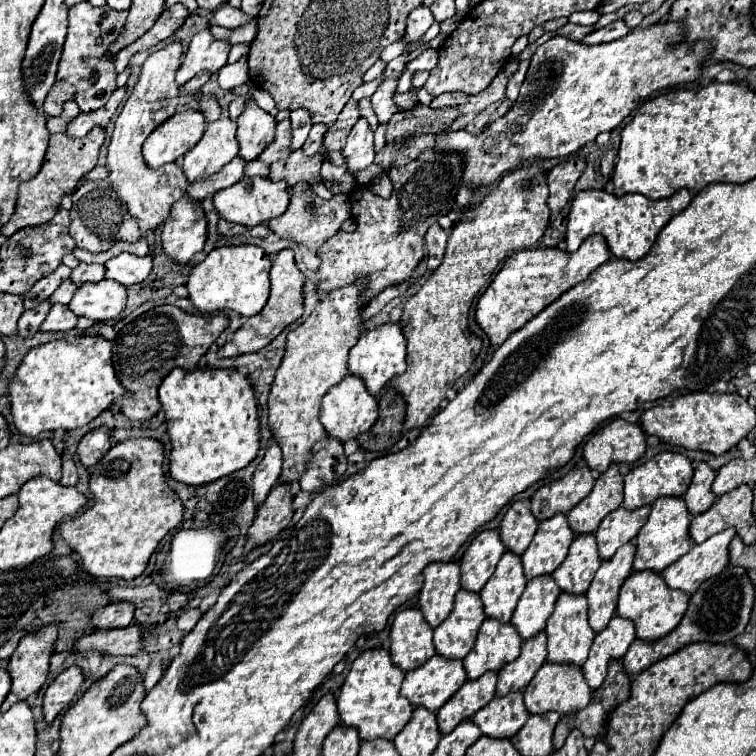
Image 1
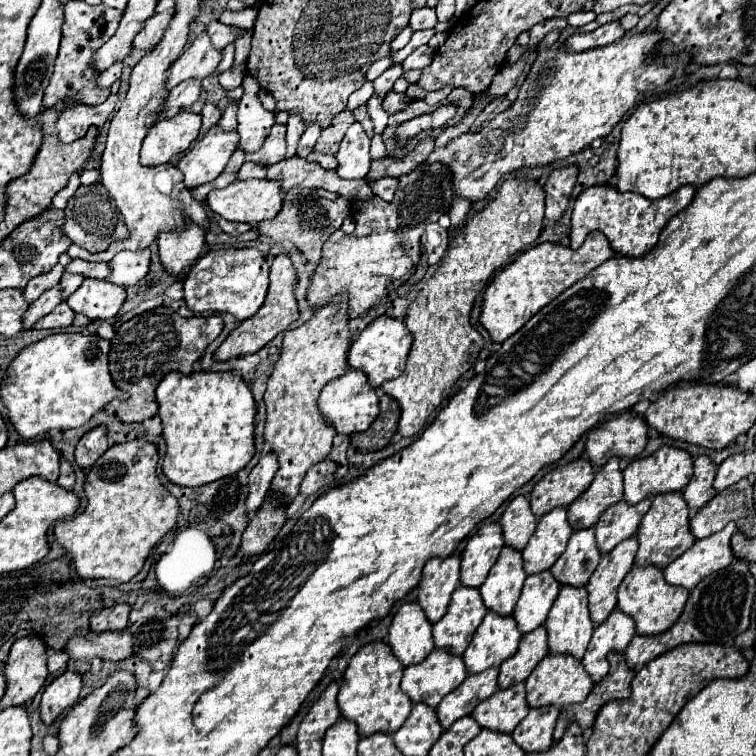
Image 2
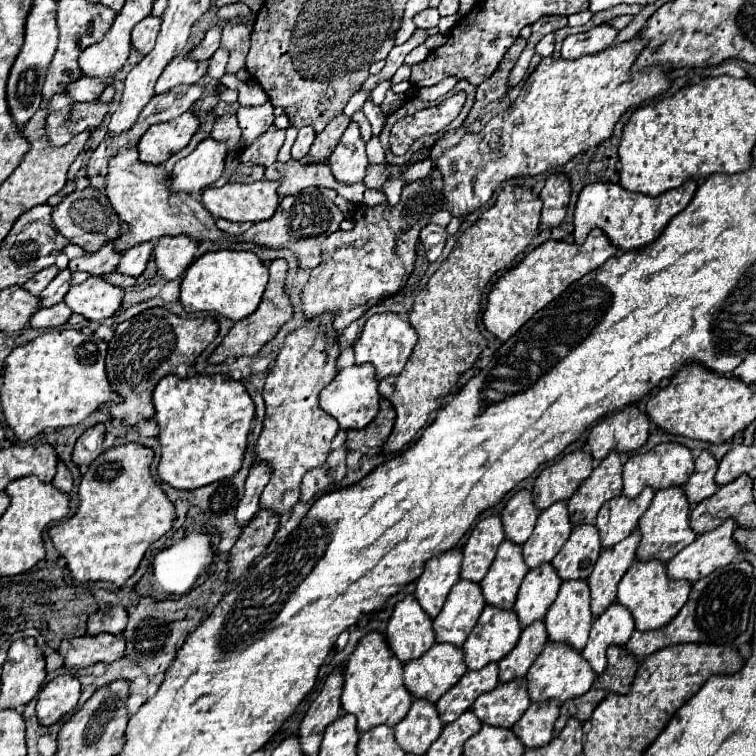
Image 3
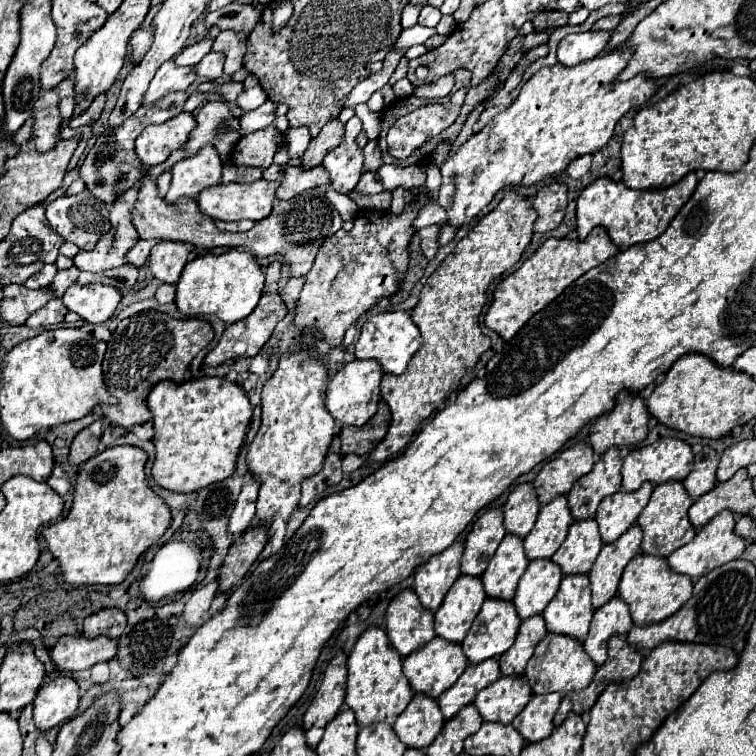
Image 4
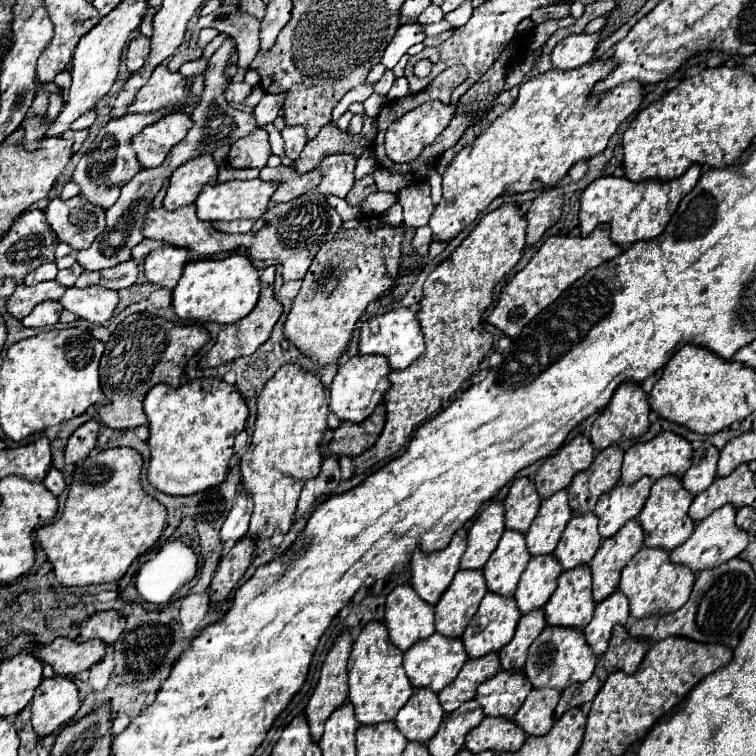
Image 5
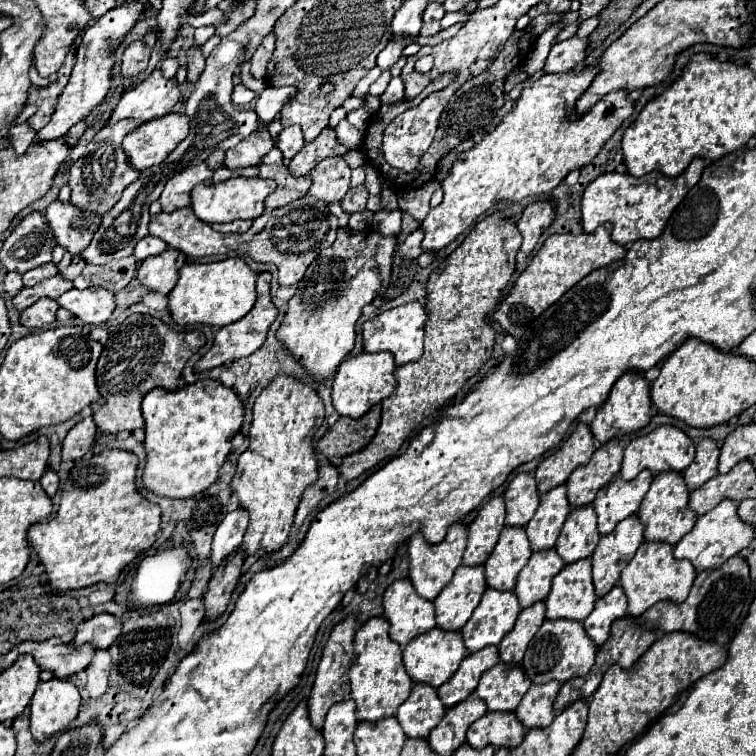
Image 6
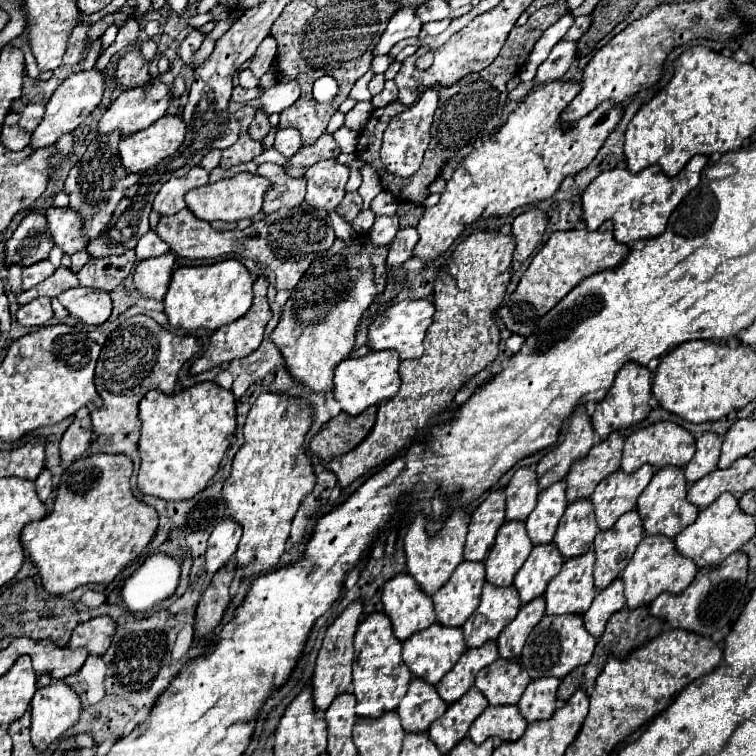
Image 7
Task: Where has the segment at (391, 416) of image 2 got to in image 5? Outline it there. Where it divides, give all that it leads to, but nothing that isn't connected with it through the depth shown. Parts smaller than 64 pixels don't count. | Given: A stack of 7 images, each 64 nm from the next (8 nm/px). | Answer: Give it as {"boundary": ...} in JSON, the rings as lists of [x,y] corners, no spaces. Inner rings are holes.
{"boundary":[[[378,404],[376,410],[360,424],[342,422],[334,430],[334,438],[328,442],[328,452],[334,458],[340,456],[358,456],[360,452],[368,450],[380,436],[384,428],[384,404]]]}

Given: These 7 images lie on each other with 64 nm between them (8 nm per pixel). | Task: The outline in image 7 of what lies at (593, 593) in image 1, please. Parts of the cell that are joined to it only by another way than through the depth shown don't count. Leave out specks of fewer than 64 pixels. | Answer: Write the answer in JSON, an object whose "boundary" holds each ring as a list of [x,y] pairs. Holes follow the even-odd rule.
{"boundary":[[[636,508],[622,514],[610,530],[602,530],[596,534],[594,538],[596,588],[606,588],[614,578],[622,574],[642,538],[644,528]]]}

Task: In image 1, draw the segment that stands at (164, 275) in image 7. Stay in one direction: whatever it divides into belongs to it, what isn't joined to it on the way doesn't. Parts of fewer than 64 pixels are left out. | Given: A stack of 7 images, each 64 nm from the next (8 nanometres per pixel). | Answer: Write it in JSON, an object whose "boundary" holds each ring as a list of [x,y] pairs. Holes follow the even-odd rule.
{"boundary":[[[192,198],[176,202],[172,206],[172,220],[162,228],[160,242],[170,260],[188,264],[194,254],[202,252],[206,242],[206,216],[202,206]]]}

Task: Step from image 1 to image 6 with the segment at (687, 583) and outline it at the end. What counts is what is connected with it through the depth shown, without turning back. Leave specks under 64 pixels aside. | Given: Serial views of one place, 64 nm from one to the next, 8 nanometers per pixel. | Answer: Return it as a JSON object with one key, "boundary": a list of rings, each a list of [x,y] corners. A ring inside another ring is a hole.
{"boundary":[[[726,498],[726,500],[722,500],[718,506],[714,506],[710,512],[698,516],[694,528],[692,528],[688,534],[684,534],[682,540],[674,546],[674,556],[676,556],[676,558],[686,558],[686,560],[690,560],[690,562],[698,568],[696,558],[698,558],[698,554],[700,554],[708,544],[714,544],[714,542],[722,544],[722,548],[724,548],[722,560],[728,560],[730,556],[734,556],[734,554],[738,554],[740,550],[744,550],[744,548],[752,542],[752,538],[754,538],[754,526],[752,526],[752,524],[746,524],[744,520],[740,520],[740,516],[738,516],[736,510],[738,510],[738,502]]]}

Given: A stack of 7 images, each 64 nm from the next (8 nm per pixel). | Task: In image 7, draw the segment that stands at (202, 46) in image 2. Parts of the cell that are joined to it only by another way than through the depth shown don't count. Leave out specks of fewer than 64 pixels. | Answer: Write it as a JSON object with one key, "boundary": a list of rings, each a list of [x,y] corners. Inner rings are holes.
{"boundary":[[[152,78],[148,90],[124,90],[104,112],[98,122],[98,140],[120,130],[120,136],[130,136],[148,128],[166,114],[170,106],[170,88]]]}

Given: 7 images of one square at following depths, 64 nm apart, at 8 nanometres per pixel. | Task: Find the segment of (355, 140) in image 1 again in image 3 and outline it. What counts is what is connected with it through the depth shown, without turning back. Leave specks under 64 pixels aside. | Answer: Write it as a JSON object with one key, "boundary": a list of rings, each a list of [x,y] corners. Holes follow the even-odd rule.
{"boundary":[[[352,120],[352,124],[346,128],[342,140],[338,142],[336,150],[326,160],[326,166],[332,170],[334,178],[342,184],[356,184],[362,182],[368,158],[364,152],[364,142],[360,138],[358,124]]]}

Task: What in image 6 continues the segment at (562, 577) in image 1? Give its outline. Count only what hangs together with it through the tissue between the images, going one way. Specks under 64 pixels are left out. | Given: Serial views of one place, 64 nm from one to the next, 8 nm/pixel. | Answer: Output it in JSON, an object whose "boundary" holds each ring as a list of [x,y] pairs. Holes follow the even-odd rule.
{"boundary":[[[590,506],[572,508],[556,540],[556,552],[566,564],[570,564],[592,556],[598,540],[600,540],[600,532],[596,528],[594,508]]]}

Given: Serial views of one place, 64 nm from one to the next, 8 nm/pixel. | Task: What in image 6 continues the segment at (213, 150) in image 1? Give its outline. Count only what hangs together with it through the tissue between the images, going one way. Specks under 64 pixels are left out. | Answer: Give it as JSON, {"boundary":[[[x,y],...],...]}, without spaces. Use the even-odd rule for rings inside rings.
{"boundary":[[[198,164],[192,168],[186,168],[184,172],[178,172],[176,176],[172,176],[172,180],[168,180],[168,184],[164,186],[162,196],[158,198],[162,204],[162,212],[176,212],[180,208],[186,208],[190,204],[190,190],[204,182],[208,184],[212,180],[212,170],[206,168],[206,164]]]}

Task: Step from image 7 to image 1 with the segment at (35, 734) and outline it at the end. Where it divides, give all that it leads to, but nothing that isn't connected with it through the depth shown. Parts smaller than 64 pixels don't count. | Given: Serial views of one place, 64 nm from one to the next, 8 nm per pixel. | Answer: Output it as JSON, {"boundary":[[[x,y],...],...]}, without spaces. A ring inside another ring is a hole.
{"boundary":[[[70,666],[64,670],[48,688],[44,694],[44,720],[50,724],[62,710],[66,710],[78,696],[78,690],[84,682],[84,674],[78,666]]]}

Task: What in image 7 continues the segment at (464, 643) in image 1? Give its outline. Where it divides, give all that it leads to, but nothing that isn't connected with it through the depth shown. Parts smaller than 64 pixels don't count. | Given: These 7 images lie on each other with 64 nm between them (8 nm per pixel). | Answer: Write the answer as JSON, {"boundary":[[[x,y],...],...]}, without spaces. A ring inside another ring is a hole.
{"boundary":[[[464,560],[452,574],[452,580],[432,596],[438,622],[444,626],[462,626],[478,608],[484,582],[484,562]]]}

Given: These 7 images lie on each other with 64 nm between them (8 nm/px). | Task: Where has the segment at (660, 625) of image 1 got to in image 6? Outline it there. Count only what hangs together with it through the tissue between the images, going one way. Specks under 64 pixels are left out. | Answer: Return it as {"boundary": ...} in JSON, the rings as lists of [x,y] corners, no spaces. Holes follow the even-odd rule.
{"boundary":[[[642,542],[634,558],[628,562],[628,566],[622,570],[620,586],[624,586],[626,598],[628,598],[628,612],[632,616],[638,616],[646,612],[652,604],[656,604],[662,598],[682,602],[690,586],[696,578],[696,570],[688,560],[678,560],[672,554],[672,546],[664,542]]]}

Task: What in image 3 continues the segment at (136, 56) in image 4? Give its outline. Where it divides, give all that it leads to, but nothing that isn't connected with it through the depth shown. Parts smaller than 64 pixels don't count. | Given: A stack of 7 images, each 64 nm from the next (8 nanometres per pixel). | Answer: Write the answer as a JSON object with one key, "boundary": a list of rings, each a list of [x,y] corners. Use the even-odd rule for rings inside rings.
{"boundary":[[[146,16],[140,24],[134,26],[132,46],[140,56],[146,56],[154,48],[158,30],[160,30],[160,18],[154,18],[154,16]]]}

